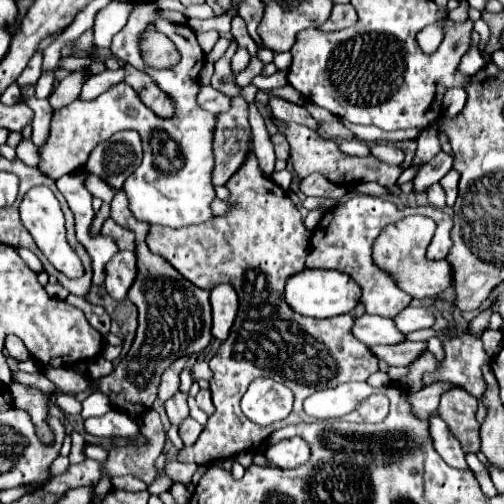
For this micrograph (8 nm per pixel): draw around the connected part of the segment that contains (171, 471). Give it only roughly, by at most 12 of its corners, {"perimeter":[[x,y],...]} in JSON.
{"perimeter":[[168,462],[162,470],[172,482],[190,484],[196,464]]}

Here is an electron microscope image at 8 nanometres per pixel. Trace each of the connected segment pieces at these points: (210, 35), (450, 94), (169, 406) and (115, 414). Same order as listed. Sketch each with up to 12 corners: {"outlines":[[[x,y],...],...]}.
{"outlines":[[[215,30],[197,34],[203,52],[208,54],[219,39]],[[462,88],[446,90],[442,116],[456,118],[466,102]],[[184,392],[164,403],[169,421],[180,424],[188,416]],[[110,410],[84,420],[92,436],[140,436],[138,424]]]}

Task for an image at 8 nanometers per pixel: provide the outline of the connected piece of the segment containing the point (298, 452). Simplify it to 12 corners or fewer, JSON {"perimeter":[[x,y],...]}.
{"perimeter":[[288,438],[264,450],[270,464],[296,468],[310,456],[308,444]]}

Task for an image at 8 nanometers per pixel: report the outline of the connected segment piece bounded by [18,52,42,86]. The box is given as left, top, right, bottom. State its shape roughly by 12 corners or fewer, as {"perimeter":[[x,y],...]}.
{"perimeter":[[42,52],[30,58],[18,84],[34,84],[40,78]]}

